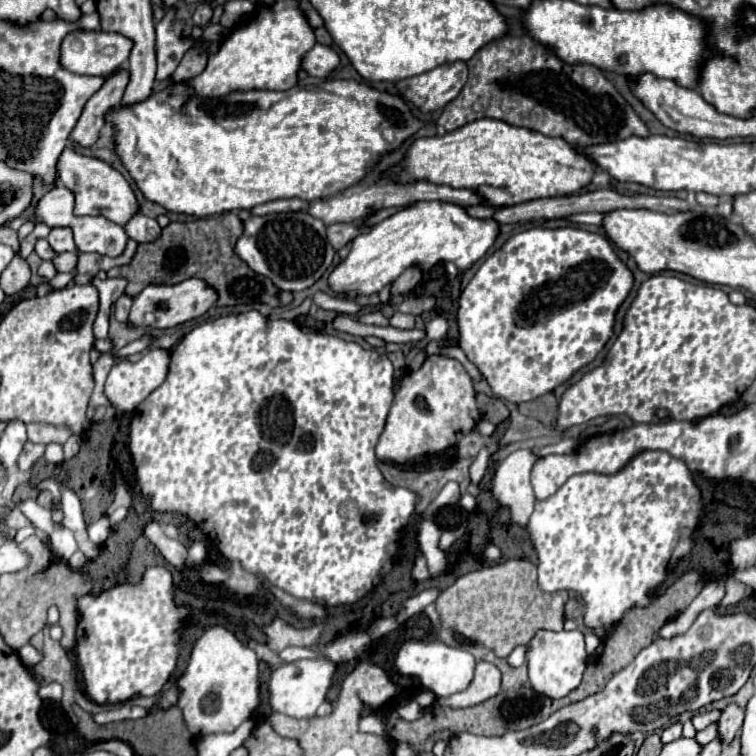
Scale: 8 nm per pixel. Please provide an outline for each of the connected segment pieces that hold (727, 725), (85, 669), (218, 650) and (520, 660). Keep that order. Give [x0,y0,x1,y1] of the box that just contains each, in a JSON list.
[[719,704,745,744],[77,566,189,704],[177,626,259,738],[507,646,527,668]]

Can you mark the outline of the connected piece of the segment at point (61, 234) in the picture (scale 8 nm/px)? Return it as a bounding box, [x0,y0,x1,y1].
[47,227,75,254]

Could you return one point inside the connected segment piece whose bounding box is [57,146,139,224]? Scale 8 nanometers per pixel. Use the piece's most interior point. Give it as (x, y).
(100, 191)

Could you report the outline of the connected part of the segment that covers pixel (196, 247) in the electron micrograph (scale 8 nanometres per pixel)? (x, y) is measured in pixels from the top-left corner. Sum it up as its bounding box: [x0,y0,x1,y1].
[107,212,293,308]

